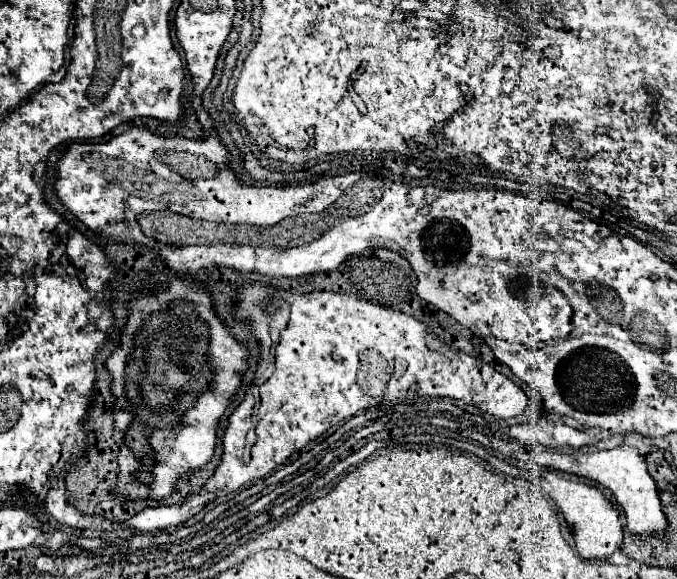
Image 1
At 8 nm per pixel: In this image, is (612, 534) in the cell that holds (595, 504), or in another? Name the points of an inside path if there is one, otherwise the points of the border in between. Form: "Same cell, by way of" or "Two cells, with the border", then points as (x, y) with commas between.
Same cell, by way of (602, 520)

